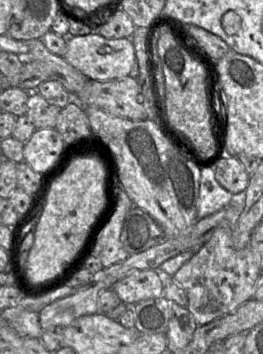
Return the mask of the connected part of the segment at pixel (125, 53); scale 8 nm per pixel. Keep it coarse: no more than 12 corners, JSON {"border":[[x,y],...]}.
{"border":[[68,37],[63,58],[88,79],[129,76],[131,38]]}

